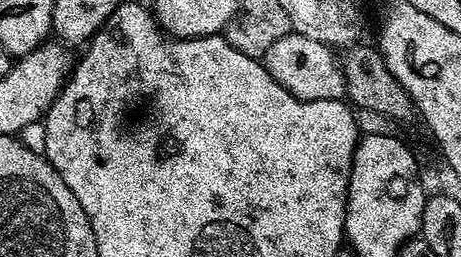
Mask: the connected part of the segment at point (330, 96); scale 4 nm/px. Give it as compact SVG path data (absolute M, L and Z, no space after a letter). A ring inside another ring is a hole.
M289 32L285 35L285 39L277 39L277 43L273 43L273 47L269 47L269 51L265 51L265 55L261 59L263 66L269 71L269 75L273 75L273 79L277 79L277 83L281 83L281 87L285 87L285 91L289 91L297 99L302 101L341 101L346 98L347 84L345 83L345 73L340 58L335 58L336 50L325 42L318 42L315 39L306 38L305 35Z

